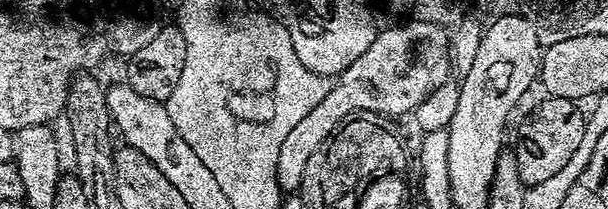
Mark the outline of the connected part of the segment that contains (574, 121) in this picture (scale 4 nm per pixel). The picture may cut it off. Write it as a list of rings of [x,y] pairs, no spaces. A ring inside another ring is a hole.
[[[547,96],[542,103],[533,107],[531,114],[519,128],[518,143],[512,146],[516,156],[516,168],[520,168],[520,180],[529,188],[548,180],[568,160],[572,160],[572,152],[580,148],[580,140],[584,140],[584,128],[587,115],[578,111],[579,103],[573,98],[551,98]]]

